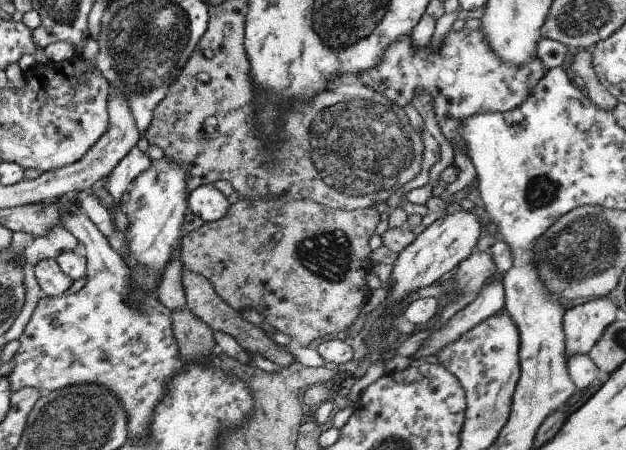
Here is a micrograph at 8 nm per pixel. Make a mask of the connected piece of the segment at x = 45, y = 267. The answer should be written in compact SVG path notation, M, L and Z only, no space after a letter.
M42 259L36 262L32 266L32 274L44 297L62 295L72 284L72 280L58 268L53 259Z

